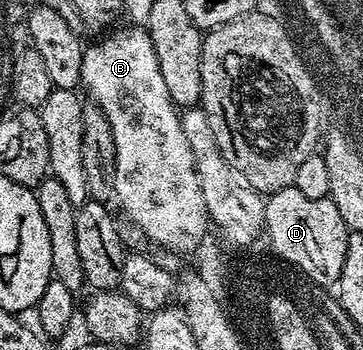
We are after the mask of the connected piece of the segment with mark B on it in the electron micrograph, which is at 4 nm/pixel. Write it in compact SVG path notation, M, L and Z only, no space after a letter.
M126 26L104 34L84 50L81 87L91 94L90 102L99 107L112 129L116 150L114 198L120 209L151 245L191 253L209 231L193 149L189 149L189 141L181 133L181 115L171 102L169 89L165 89L146 26Z

